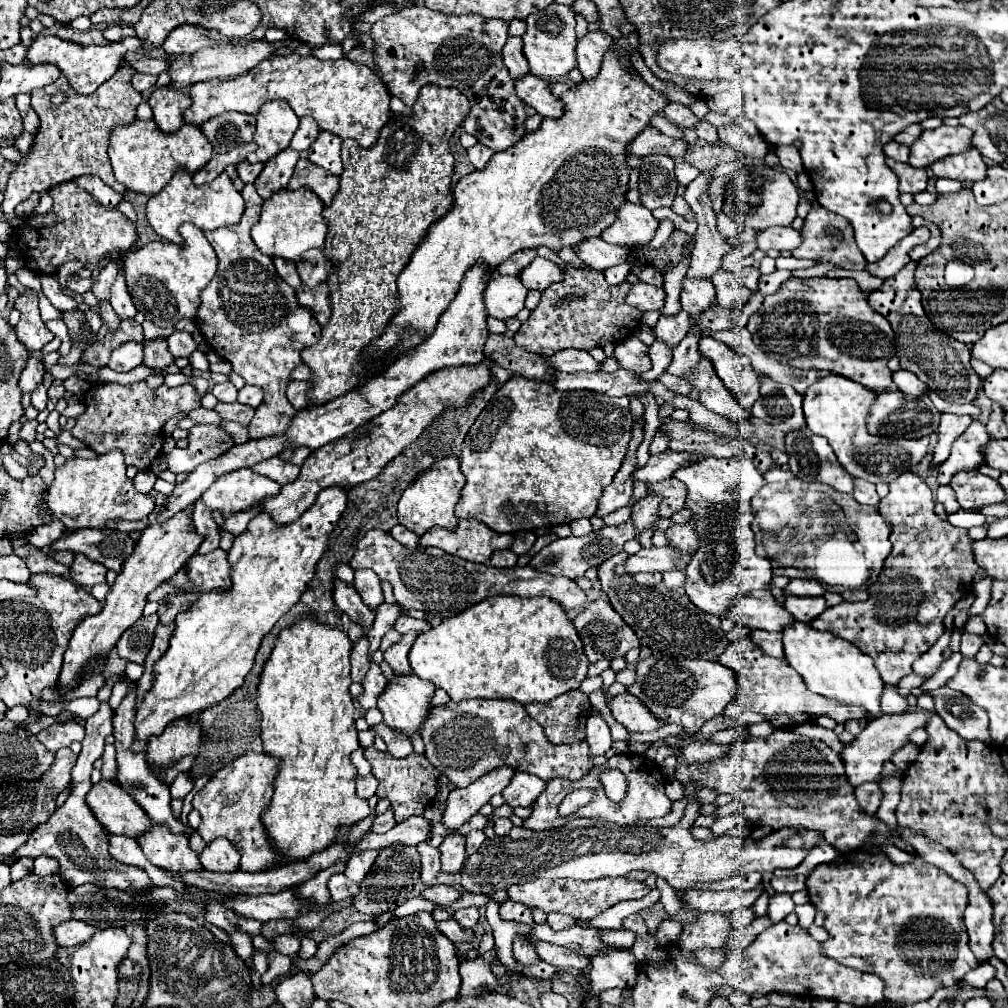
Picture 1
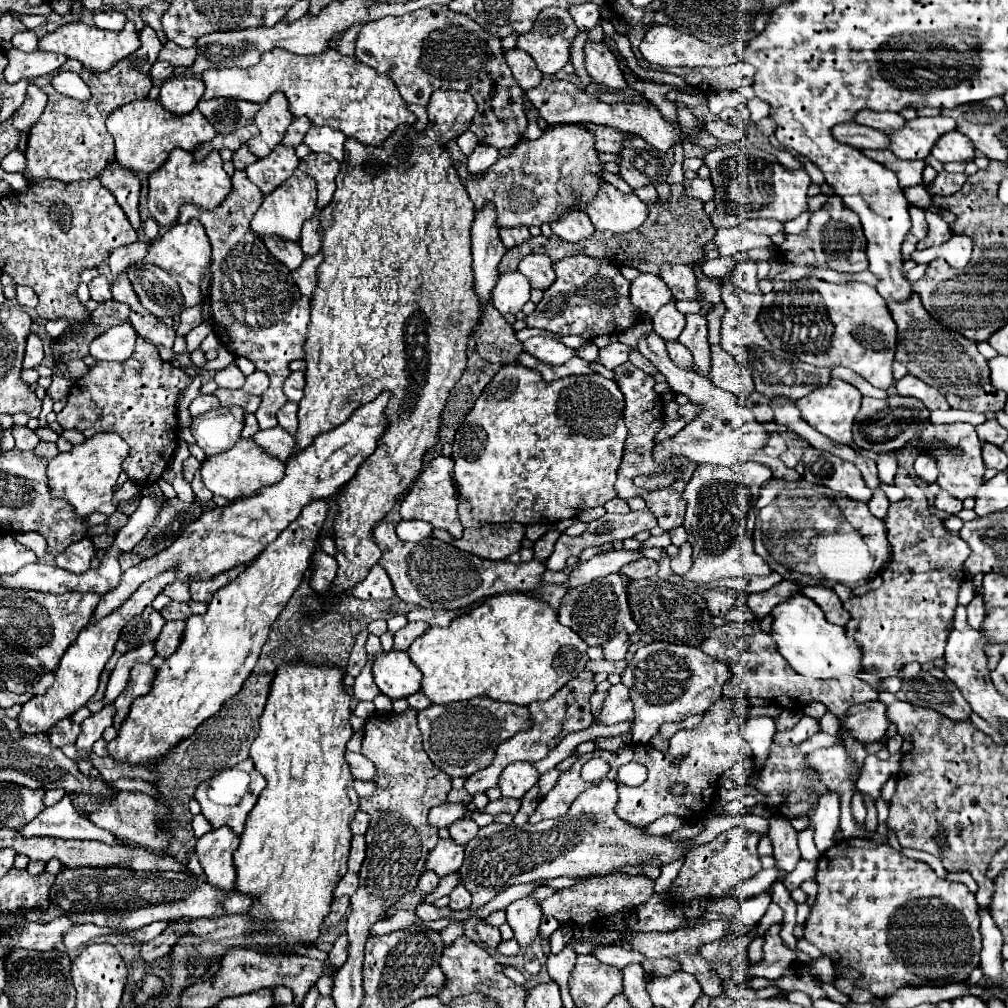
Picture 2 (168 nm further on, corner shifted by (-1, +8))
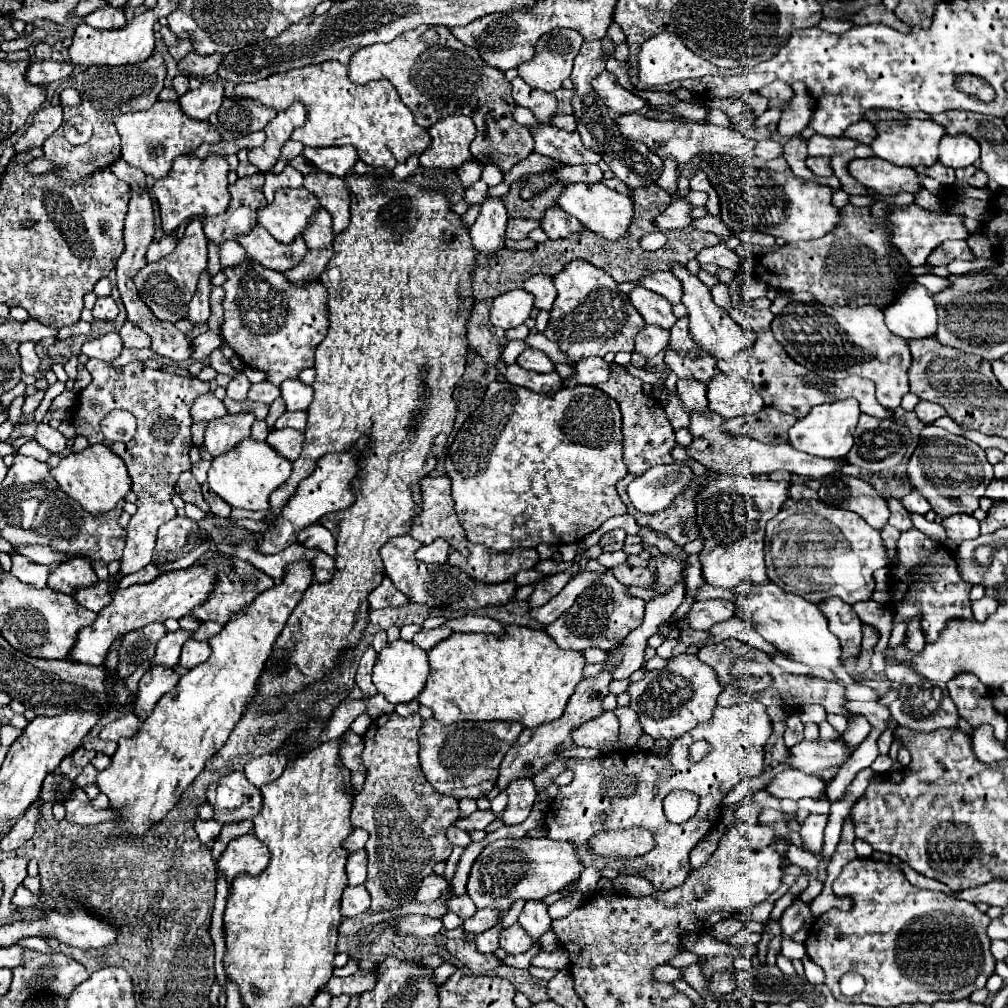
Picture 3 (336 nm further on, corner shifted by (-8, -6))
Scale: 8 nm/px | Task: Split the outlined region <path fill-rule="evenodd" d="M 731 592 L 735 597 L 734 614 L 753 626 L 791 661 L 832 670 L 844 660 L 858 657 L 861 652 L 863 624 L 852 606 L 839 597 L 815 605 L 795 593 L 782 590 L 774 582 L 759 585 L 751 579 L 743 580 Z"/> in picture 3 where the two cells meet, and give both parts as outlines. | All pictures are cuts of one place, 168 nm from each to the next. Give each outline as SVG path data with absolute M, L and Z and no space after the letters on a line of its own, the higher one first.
M743 580L734 592L734 614L748 622L767 642L794 662L811 667L825 667L829 670L842 664L841 644L828 628L828 622L818 605L807 602L801 596L786 592L774 582L755 584L753 580Z
M831 597L818 605L818 607L822 610L823 615L828 622L829 630L837 636L841 644L842 653L840 653L840 659L842 664L844 663L844 660L858 657L861 652L863 624L861 623L859 616L855 614L852 606L843 602L839 597Z

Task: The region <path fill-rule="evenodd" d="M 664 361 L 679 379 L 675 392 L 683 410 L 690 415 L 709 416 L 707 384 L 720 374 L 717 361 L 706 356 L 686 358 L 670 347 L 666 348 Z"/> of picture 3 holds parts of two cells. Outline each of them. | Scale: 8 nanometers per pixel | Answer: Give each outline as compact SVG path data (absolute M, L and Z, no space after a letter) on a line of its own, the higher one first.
M670 347L666 348L664 361L680 380L694 380L707 385L720 374L715 359L706 358L706 356L698 356L694 359L686 358L678 355L678 351Z
M680 380L676 383L676 394L681 406L687 414L709 416L707 385L698 381Z

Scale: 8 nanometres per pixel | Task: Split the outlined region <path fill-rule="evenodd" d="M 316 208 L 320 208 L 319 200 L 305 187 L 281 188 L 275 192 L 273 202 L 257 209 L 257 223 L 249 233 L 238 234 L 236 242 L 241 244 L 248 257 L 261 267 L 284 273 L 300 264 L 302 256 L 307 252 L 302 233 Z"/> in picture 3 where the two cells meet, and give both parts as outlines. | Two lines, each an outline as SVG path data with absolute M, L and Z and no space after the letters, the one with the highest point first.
M305 187L281 188L275 192L273 202L257 209L257 223L261 224L277 242L290 244L298 234L304 233L316 208L320 208L319 200Z
M254 224L249 233L238 234L236 242L245 248L248 257L261 267L277 272L286 272L300 264L307 252L307 244L302 234L298 234L290 244L277 242L261 224Z

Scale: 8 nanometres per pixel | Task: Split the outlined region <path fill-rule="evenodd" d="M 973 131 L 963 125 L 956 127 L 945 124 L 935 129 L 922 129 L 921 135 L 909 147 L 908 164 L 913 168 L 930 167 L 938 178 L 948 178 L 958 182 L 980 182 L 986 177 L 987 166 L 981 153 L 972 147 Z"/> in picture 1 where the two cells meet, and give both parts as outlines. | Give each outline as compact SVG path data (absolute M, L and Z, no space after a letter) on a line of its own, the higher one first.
M943 124L935 129L922 129L921 135L908 146L908 164L926 169L941 158L965 153L972 148L972 137L973 131L963 125L952 127Z
M969 148L965 153L941 158L930 166L935 177L948 178L958 182L980 182L986 177L987 166L981 153L976 148Z

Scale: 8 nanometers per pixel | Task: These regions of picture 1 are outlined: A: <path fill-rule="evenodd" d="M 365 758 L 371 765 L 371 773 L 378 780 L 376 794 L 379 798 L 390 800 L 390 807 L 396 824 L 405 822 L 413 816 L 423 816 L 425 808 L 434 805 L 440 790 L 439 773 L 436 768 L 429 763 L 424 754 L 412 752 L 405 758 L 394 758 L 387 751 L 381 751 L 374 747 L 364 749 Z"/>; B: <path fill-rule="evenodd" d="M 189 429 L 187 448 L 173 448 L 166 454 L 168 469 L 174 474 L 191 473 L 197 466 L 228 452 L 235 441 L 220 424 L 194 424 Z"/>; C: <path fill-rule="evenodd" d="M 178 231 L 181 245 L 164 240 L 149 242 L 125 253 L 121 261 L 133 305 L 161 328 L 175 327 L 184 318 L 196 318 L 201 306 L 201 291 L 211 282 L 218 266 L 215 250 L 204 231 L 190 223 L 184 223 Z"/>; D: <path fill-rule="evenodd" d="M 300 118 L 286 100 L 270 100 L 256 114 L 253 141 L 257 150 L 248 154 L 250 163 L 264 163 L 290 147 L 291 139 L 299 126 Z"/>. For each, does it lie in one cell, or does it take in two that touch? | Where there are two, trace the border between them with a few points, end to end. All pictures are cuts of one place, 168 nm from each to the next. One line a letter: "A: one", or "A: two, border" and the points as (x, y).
A: one
B: one
C: one
D: one

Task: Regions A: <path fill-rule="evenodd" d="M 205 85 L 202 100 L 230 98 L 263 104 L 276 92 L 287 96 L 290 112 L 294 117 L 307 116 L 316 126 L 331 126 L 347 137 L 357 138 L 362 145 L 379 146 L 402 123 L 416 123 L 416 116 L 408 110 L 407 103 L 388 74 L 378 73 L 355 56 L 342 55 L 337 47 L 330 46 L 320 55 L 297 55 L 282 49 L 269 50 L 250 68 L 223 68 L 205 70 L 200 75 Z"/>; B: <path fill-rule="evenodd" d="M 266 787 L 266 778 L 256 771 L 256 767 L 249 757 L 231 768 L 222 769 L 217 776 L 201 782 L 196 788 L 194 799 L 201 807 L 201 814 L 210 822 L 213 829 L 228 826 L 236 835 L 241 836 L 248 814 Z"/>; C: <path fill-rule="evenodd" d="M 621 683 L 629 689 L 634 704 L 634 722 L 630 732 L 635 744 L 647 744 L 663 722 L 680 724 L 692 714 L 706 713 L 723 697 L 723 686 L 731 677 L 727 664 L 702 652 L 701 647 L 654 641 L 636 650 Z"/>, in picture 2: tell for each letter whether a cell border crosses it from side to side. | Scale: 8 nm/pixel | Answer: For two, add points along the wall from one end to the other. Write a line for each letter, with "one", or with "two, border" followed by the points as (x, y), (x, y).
A: one
B: one
C: one

